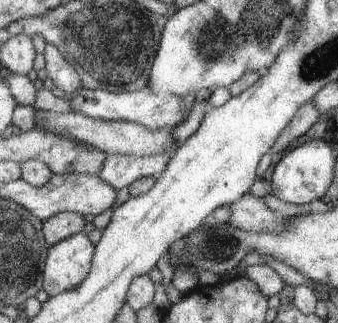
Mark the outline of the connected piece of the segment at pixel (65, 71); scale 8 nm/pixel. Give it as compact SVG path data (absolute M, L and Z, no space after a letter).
M47 44L43 55L46 60L44 70L48 78L53 81L55 90L59 90L64 96L82 88L79 73L64 59L57 46Z

